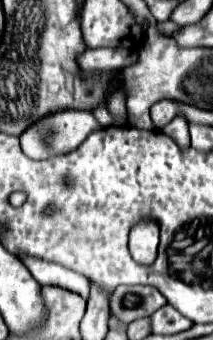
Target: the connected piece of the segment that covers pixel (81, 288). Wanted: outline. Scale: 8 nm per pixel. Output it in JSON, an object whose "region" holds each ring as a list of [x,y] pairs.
{"region":[[[22,260],[24,266],[28,266],[30,274],[38,280],[42,286],[58,286],[70,292],[80,294],[82,298],[88,300],[90,296],[90,282],[84,280],[82,276],[76,276],[72,270],[60,268],[60,264],[46,264],[44,260]]]}

